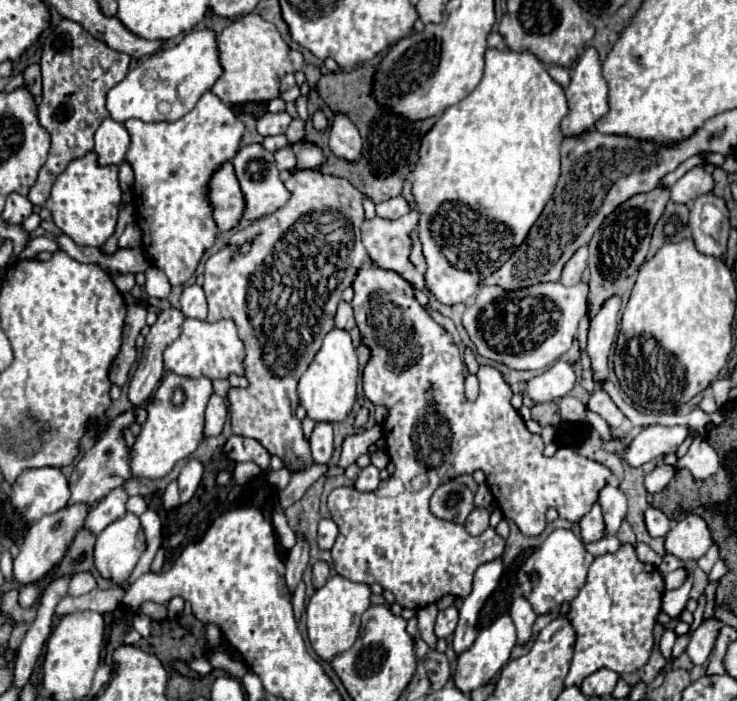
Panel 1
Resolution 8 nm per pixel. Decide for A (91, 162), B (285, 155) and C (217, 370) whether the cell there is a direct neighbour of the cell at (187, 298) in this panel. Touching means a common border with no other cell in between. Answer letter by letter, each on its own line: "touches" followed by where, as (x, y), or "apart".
A: apart
B: apart
C: touches (196, 318)

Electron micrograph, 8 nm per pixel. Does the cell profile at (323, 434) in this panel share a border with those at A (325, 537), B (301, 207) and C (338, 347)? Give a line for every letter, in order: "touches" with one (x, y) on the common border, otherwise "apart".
A: apart
B: touches (310, 452)
C: touches (324, 422)

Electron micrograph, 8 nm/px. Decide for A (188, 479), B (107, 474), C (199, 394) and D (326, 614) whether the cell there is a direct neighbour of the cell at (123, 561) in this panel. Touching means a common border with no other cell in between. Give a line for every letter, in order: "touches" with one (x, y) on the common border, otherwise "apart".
A: apart
B: apart
C: apart
D: apart

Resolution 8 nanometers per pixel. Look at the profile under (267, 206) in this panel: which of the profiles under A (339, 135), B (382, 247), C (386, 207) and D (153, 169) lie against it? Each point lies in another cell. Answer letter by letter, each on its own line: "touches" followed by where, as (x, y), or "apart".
A: apart
B: apart
C: apart
D: touches (237, 151)

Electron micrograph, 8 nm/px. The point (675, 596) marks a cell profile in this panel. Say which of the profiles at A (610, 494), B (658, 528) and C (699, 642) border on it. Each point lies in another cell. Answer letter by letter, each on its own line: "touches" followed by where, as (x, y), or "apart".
A: apart
B: apart
C: apart

